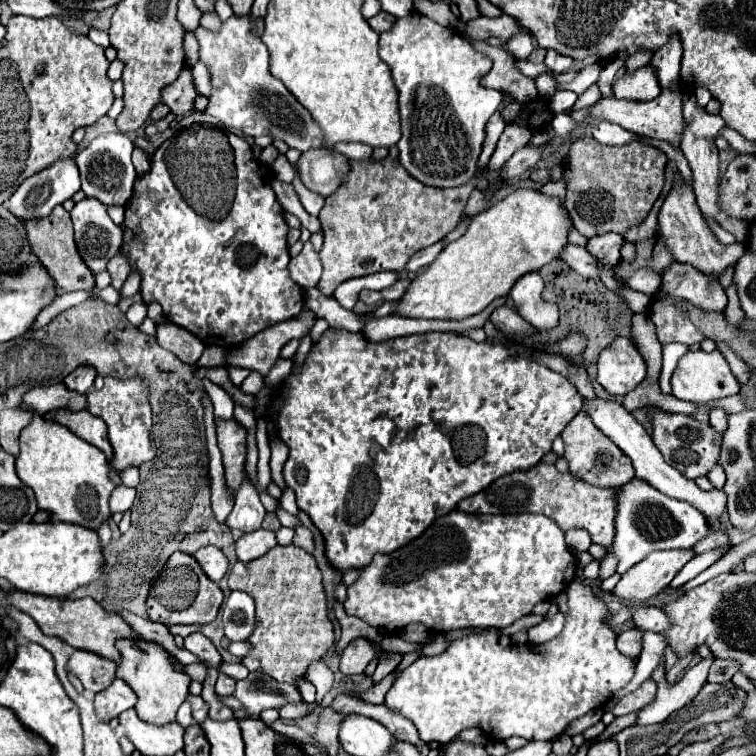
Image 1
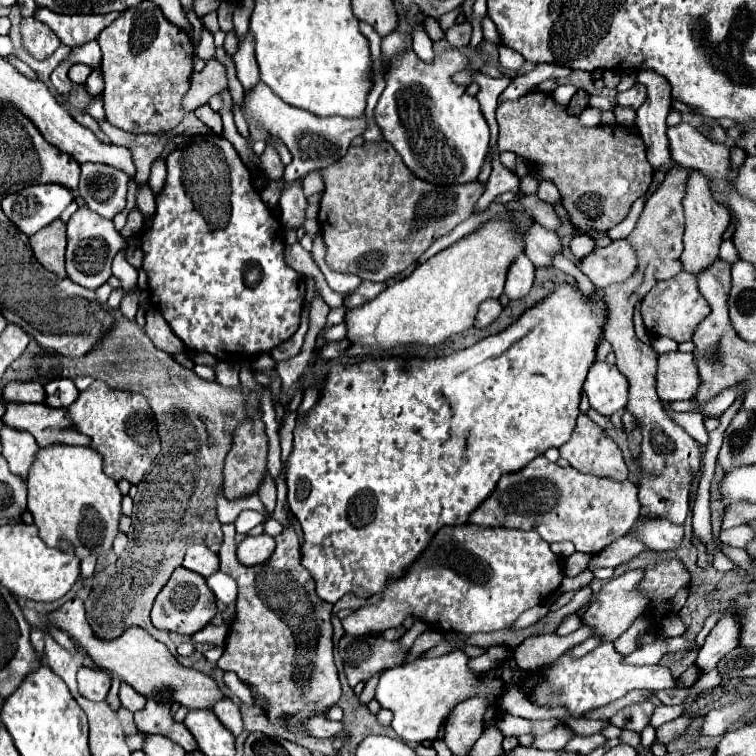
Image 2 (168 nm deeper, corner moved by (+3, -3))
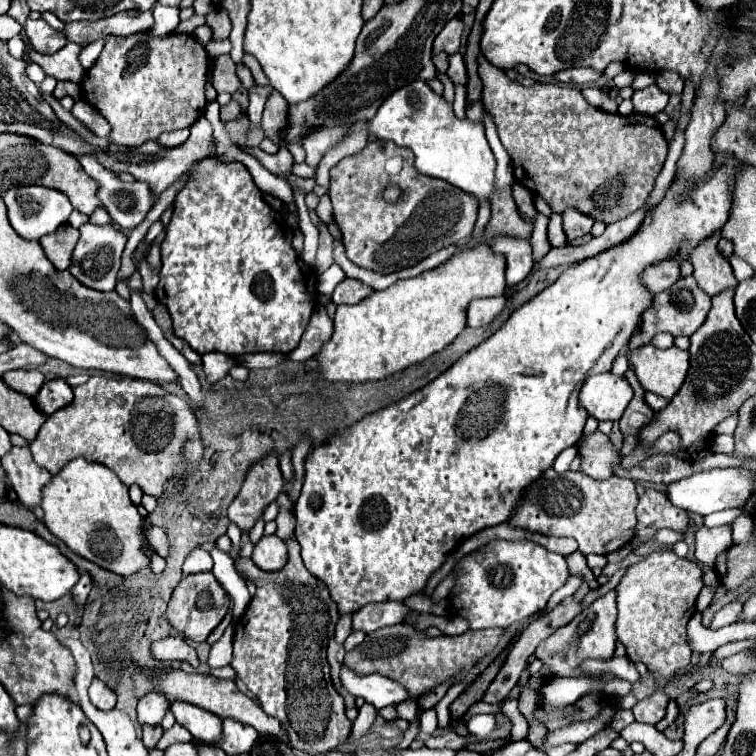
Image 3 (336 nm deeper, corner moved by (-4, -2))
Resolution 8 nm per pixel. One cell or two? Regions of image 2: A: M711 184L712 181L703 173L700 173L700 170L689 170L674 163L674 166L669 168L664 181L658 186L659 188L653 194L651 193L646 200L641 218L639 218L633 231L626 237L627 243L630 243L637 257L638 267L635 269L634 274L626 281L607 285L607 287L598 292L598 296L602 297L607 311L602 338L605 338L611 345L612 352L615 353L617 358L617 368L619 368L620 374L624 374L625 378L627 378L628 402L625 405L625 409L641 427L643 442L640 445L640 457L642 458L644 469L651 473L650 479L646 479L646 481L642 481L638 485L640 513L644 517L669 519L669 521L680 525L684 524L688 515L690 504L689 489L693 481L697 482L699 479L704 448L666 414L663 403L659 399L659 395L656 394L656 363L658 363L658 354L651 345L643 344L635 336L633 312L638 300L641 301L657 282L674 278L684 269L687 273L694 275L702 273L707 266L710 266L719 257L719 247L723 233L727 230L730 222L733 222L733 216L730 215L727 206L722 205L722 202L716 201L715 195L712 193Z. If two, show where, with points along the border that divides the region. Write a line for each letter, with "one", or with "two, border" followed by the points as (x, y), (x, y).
A: two, border (689, 170), (681, 199), (684, 229), (682, 236), (683, 249), (679, 261), (684, 268)

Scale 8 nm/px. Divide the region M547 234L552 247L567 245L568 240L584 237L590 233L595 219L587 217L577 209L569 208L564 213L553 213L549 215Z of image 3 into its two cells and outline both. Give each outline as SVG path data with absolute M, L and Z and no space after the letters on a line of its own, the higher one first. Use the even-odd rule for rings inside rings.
M573 208L566 209L564 213L561 213L561 216L564 234L569 240L584 237L584 235L590 233L595 221L595 219L587 217Z
M552 212L549 217L550 223L548 223L547 234L550 245L552 245L554 248L567 245L569 239L567 239L566 235L564 234L563 219L561 214Z

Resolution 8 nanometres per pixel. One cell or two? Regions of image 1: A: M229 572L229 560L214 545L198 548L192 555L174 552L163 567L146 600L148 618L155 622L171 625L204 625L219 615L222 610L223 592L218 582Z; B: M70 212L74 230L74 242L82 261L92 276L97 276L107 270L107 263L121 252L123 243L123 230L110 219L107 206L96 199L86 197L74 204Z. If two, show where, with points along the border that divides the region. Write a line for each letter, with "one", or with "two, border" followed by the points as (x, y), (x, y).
A: two, border (192, 555), (201, 570), (217, 584)
B: one

